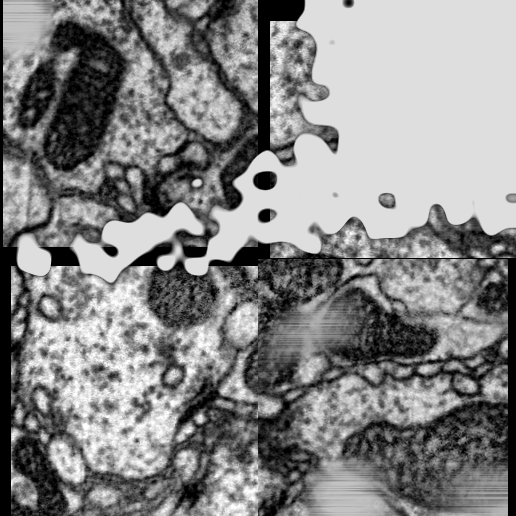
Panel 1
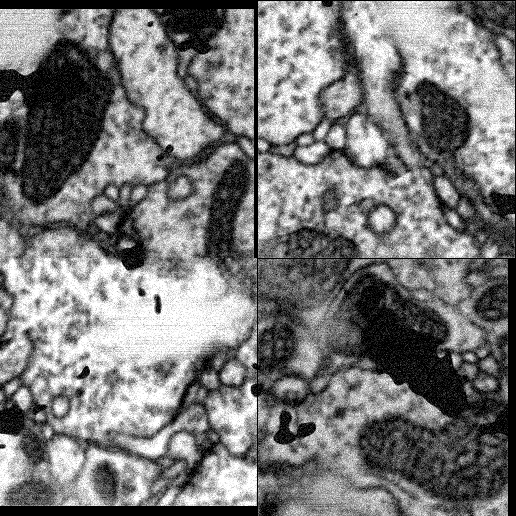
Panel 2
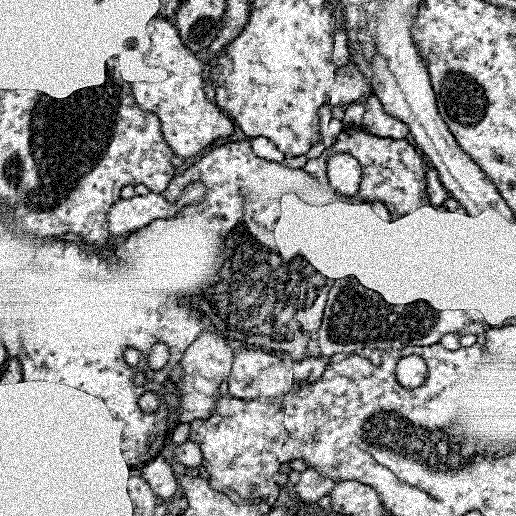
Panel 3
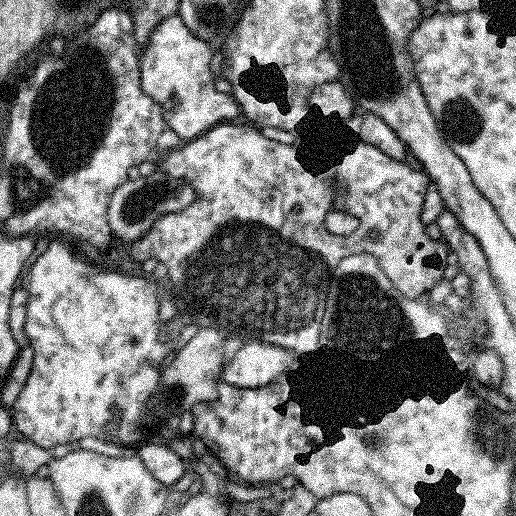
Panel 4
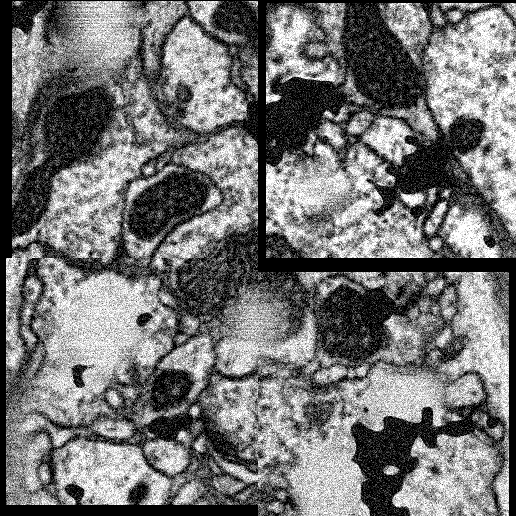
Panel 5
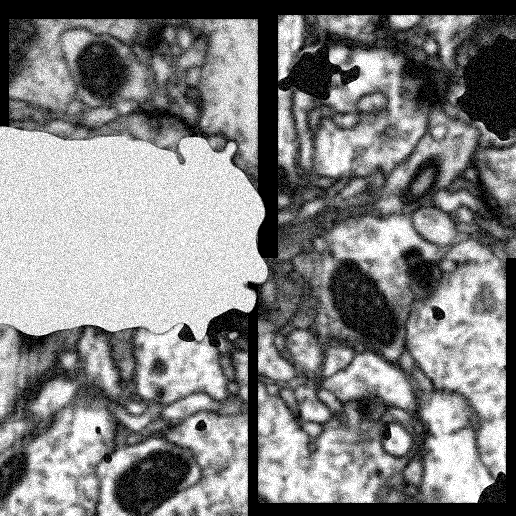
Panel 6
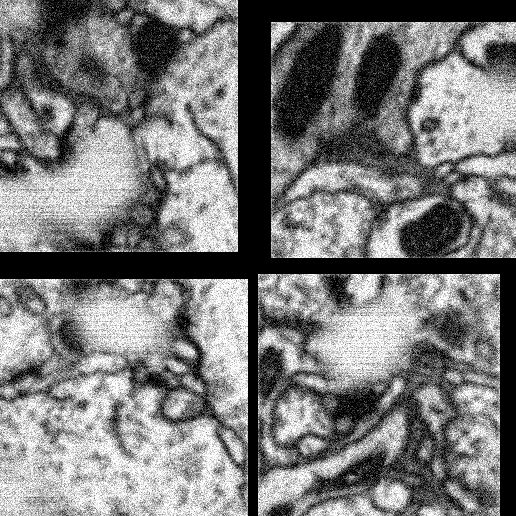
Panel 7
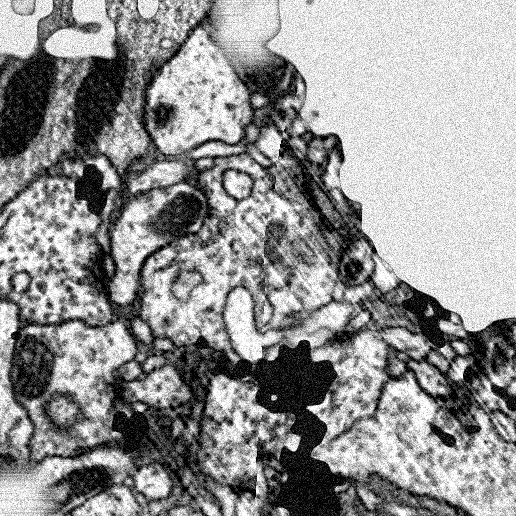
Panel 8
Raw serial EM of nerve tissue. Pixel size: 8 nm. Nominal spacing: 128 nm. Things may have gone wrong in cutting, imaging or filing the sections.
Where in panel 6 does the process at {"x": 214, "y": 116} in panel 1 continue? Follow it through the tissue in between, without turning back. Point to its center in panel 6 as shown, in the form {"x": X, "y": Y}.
{"x": 175, "y": 353}

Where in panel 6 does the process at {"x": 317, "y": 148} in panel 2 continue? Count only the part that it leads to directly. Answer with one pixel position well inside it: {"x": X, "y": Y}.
{"x": 311, "y": 410}

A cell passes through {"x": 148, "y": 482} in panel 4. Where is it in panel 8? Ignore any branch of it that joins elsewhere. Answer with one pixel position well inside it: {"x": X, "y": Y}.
{"x": 109, "y": 514}

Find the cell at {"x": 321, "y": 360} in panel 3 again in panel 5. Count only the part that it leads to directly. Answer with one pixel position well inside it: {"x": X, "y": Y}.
{"x": 330, "y": 376}

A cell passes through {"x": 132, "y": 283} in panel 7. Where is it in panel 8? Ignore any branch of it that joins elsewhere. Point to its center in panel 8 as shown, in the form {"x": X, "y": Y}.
{"x": 387, "y": 276}

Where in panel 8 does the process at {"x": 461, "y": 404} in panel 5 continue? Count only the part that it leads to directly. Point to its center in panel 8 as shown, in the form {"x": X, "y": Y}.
{"x": 436, "y": 384}

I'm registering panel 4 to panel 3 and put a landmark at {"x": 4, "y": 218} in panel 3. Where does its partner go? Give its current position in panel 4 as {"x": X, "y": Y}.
{"x": 7, "y": 202}

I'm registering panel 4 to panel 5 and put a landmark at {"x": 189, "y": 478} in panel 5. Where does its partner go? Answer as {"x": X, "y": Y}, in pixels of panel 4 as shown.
{"x": 184, "y": 490}

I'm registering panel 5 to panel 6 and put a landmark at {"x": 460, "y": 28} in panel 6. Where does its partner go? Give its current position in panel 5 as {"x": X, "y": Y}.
{"x": 188, "y": 260}

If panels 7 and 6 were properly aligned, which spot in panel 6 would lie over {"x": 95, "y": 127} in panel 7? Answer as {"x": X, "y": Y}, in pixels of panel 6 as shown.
{"x": 368, "y": 367}

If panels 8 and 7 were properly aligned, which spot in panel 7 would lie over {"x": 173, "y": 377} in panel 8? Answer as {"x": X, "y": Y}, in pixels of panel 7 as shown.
{"x": 410, "y": 385}

